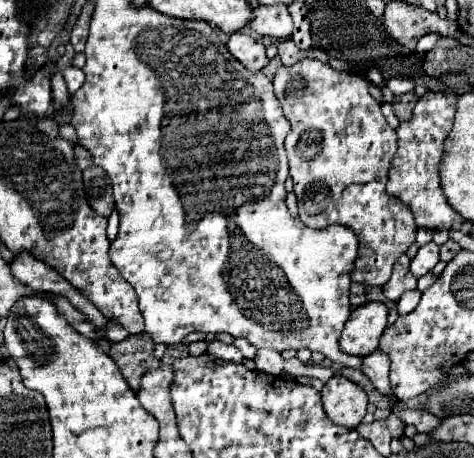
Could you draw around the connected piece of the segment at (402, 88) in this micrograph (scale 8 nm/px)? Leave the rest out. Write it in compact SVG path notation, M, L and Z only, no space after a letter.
M388 80L388 88L392 90L392 94L406 94L414 90L414 82L410 80Z

